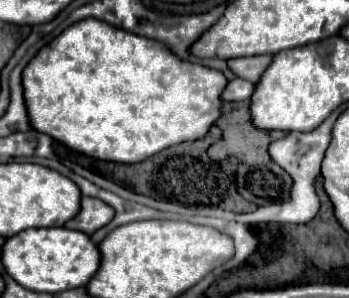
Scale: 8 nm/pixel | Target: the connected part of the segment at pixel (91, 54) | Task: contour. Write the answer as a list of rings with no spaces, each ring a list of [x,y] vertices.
[[[94,18],[76,22],[44,46],[24,68],[22,84],[32,126],[86,156],[134,164],[180,142],[194,142],[208,134],[222,114],[226,76],[220,70],[174,58],[160,42],[118,30]]]

